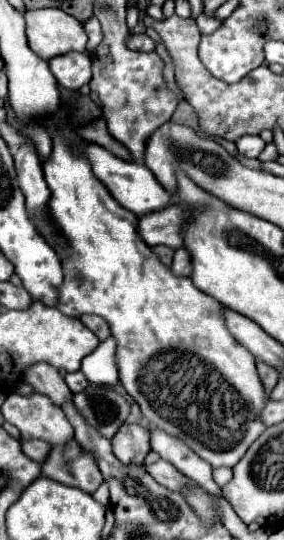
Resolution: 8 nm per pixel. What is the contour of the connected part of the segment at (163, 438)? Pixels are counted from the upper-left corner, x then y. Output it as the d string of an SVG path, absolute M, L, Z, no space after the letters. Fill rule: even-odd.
M151 427L151 449L155 453L159 453L161 459L175 465L183 475L187 475L189 479L193 479L195 483L205 487L209 493L223 497L221 487L211 477L209 463L205 463L201 457L197 457L181 439L177 439L157 427Z

